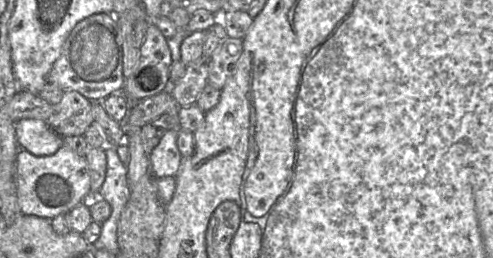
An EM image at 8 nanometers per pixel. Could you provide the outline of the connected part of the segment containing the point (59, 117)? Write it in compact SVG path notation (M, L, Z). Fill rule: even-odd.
M65 91L61 101L53 105L46 123L63 138L83 136L94 122L92 104L76 91Z

